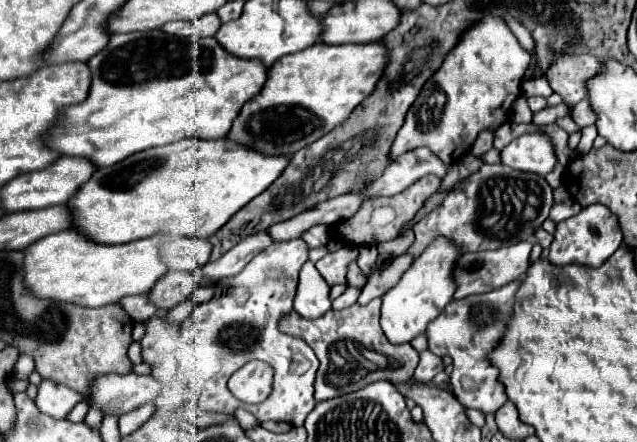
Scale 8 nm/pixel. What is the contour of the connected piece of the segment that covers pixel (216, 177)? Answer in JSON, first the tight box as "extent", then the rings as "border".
{"extent":[69,139,289,245],"border":[[[181,139],[177,143],[151,147],[135,153],[113,167],[103,167],[69,199],[69,209],[77,213],[77,229],[89,241],[101,245],[121,245],[153,235],[185,235],[207,239],[229,221],[245,203],[265,191],[285,169],[289,157],[261,155],[227,139]]]}

